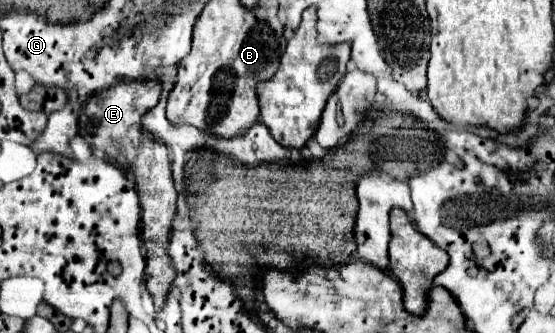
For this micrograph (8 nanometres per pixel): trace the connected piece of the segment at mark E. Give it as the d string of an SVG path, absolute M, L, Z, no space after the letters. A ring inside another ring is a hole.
M118 81L116 85L94 93L82 107L80 115L80 135L88 139L94 151L100 155L114 159L128 175L134 177L140 209L142 209L142 237L146 247L146 287L154 297L156 307L164 305L166 293L176 277L172 259L166 253L166 245L170 239L172 217L176 213L176 189L172 179L172 163L168 157L168 147L144 131L142 117L158 103L162 95L160 83L150 81Z

